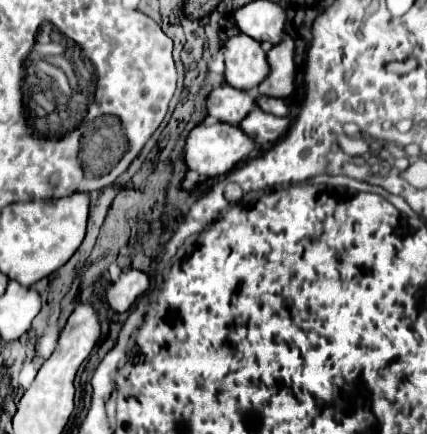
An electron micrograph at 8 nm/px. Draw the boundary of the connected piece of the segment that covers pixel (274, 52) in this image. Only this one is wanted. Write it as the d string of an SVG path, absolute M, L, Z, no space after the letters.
M289 36L267 50L269 76L257 86L259 94L289 98L295 92L295 46Z

